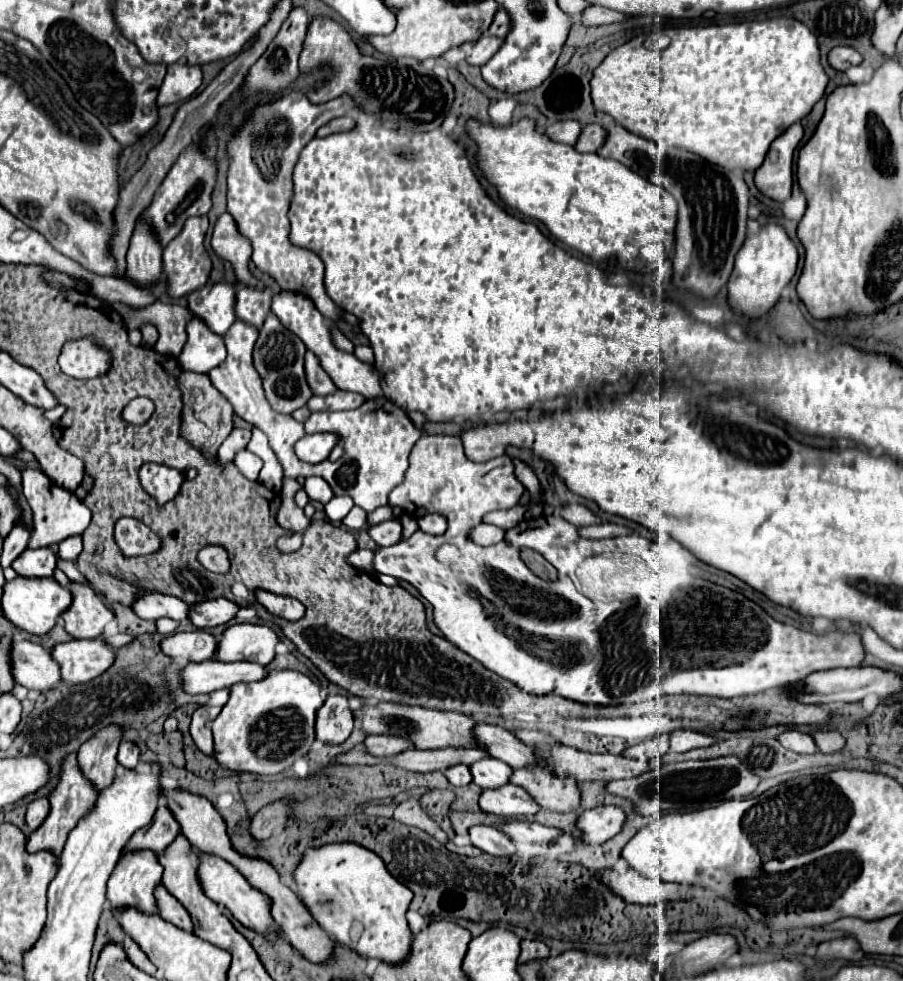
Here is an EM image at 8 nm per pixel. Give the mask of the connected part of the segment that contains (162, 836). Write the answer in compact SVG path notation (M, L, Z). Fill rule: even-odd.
M160 803L154 813L154 821L146 829L134 833L134 837L126 843L124 851L132 853L132 851L150 849L158 855L174 841L178 833L180 833L178 823L174 821L174 817L170 817L170 809L166 809L166 805Z

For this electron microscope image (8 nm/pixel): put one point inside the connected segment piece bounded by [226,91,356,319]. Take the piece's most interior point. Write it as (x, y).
(261, 155)

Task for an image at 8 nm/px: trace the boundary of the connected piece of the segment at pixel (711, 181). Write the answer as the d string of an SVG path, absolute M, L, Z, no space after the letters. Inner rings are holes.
M606 125L606 141L598 155L610 157L636 171L638 175L662 185L678 201L678 227L676 227L676 253L672 283L686 289L700 299L714 297L728 281L734 257L746 239L748 221L748 187L742 173L708 165L698 155L684 149L658 149L656 143L638 137L624 127Z

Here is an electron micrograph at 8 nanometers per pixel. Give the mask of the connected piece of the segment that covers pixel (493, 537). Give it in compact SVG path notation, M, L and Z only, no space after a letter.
M480 523L472 529L472 541L482 545L482 547L488 547L488 545L496 545L504 539L504 531L500 527L494 527L494 525L486 525L486 523Z

